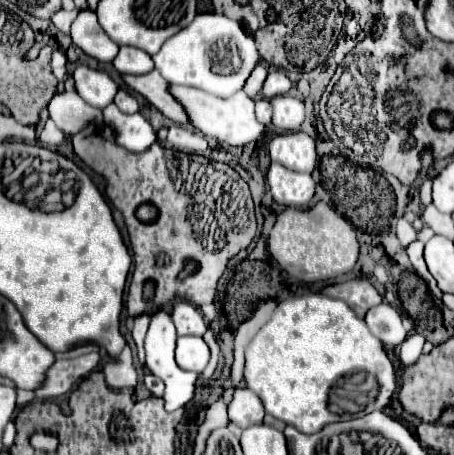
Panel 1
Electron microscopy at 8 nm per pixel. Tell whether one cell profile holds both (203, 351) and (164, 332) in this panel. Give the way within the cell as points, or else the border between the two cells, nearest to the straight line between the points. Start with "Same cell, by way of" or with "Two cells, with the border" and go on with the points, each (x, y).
Two cells, with the border (180, 333), (177, 338), (177, 347), (175, 348), (175, 360), (177, 361), (179, 368), (182, 368), (186, 371), (196, 372), (199, 376)

